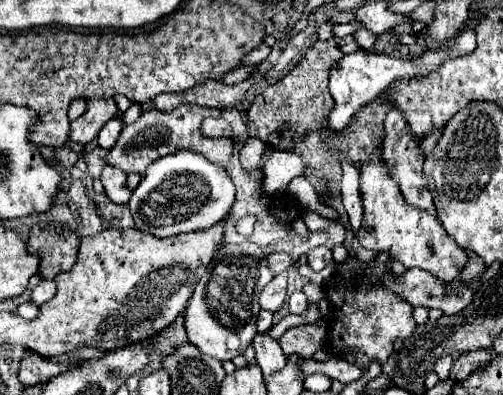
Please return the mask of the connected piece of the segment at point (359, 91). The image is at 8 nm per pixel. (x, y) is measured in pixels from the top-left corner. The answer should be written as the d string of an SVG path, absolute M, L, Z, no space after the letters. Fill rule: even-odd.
M467 25L467 27L459 29L459 33L453 39L453 45L441 45L437 49L427 49L423 53L423 57L419 57L419 59L403 61L403 59L389 57L389 55L377 55L377 53L371 53L371 51L365 51L365 49L343 57L329 71L329 89L333 91L335 109L331 109L331 115L327 117L325 129L341 131L361 107L365 107L373 99L377 99L389 87L389 83L393 83L395 79L415 77L415 75L429 75L435 69L439 69L441 63L445 63L449 59L455 59L455 57L465 57L465 55L473 53L473 49L475 49L475 31L473 31L471 25Z

